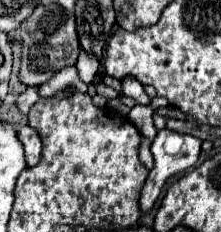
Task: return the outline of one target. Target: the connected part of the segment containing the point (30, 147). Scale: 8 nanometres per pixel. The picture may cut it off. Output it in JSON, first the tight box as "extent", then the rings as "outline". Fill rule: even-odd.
{"extent":[18,127,42,167],"outline":[[[22,127],[18,133],[20,143],[24,145],[24,153],[26,153],[26,165],[34,167],[40,161],[40,153],[42,153],[42,141],[38,137],[38,133],[32,127]]]}

